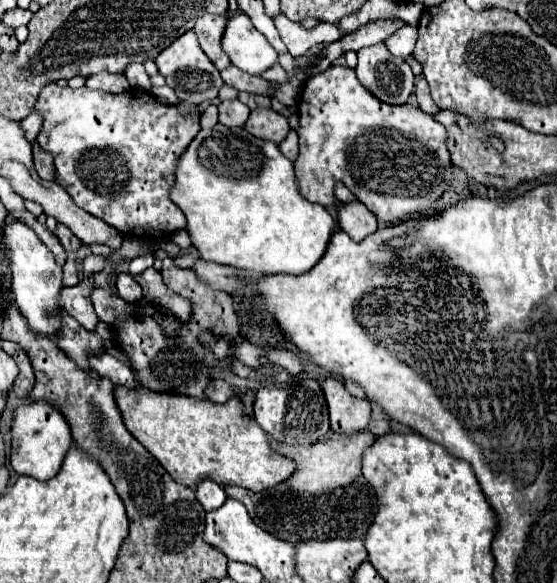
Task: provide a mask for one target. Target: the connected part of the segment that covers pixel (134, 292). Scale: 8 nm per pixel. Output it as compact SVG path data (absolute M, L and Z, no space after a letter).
M118 273L118 295L128 301L128 303L134 303L142 297L142 287L136 283L134 277L130 277L128 273Z

